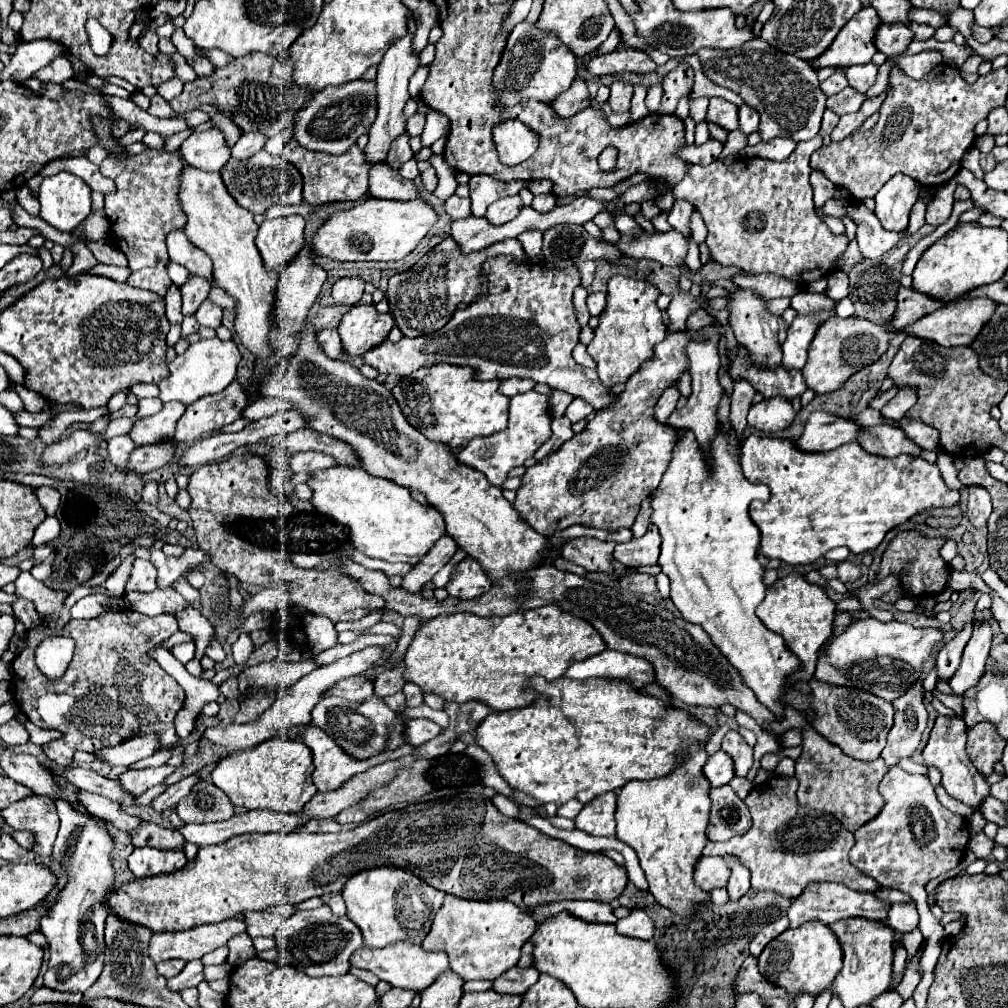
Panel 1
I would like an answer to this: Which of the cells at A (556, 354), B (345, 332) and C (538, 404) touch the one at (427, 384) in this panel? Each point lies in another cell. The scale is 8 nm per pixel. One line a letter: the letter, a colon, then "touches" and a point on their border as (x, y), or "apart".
A: touches (453, 364)
B: apart
C: touches (494, 432)

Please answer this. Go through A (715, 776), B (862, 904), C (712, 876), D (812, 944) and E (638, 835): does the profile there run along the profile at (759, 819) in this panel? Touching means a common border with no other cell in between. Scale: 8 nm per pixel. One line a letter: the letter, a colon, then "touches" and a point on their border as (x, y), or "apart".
A: apart
B: touches (832, 883)
C: touches (711, 855)
D: apart
E: touches (703, 846)

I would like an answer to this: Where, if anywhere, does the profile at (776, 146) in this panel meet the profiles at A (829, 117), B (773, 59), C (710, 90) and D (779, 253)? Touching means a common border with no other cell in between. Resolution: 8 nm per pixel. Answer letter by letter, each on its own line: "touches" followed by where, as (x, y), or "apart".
A: apart
B: touches (779, 137)
C: apart
D: touches (771, 158)

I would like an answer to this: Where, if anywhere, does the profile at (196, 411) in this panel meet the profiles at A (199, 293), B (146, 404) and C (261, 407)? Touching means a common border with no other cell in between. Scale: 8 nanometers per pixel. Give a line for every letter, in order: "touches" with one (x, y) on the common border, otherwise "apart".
A: apart
B: apart
C: touches (245, 407)

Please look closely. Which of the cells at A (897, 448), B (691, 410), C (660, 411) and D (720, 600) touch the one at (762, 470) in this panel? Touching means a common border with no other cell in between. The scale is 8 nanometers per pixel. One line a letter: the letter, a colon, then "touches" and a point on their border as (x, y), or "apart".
A: touches (885, 456)
B: apart
C: apart
D: touches (755, 499)

